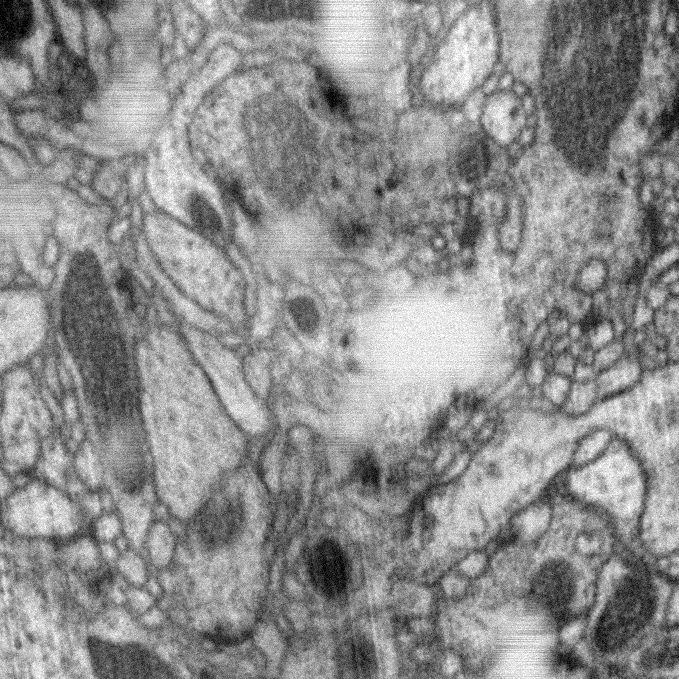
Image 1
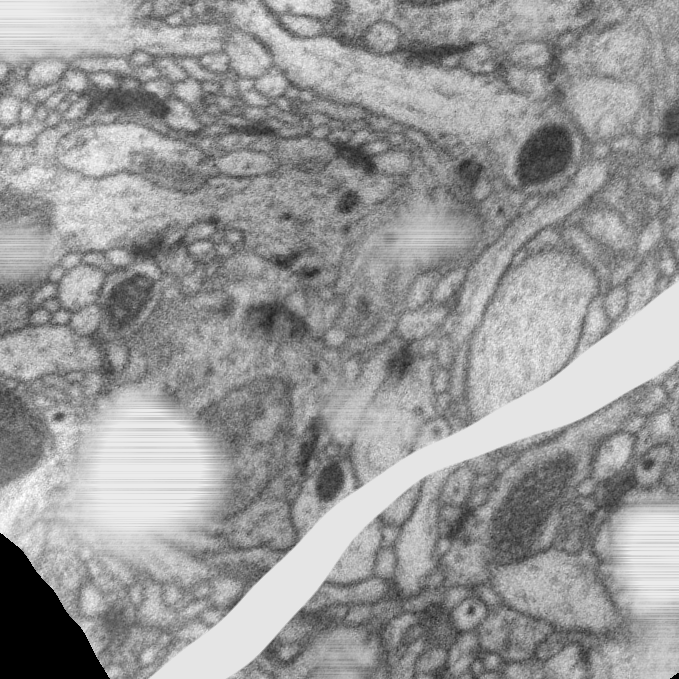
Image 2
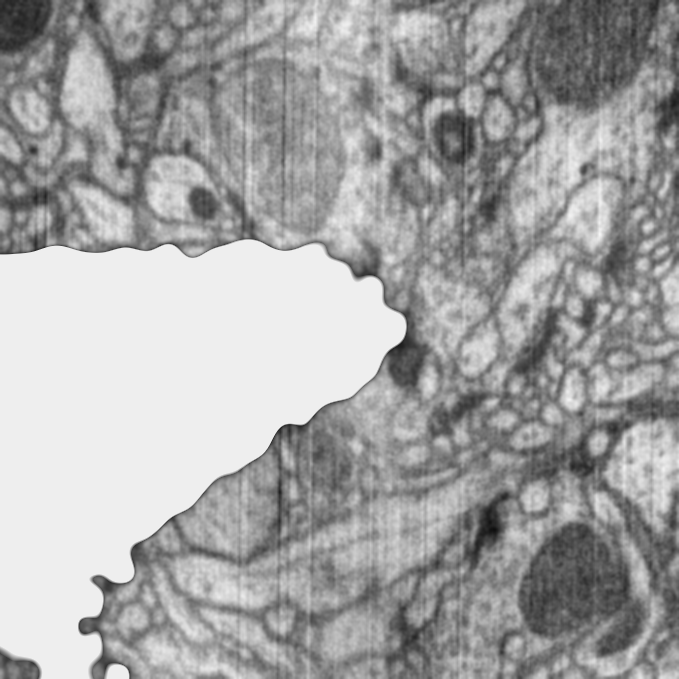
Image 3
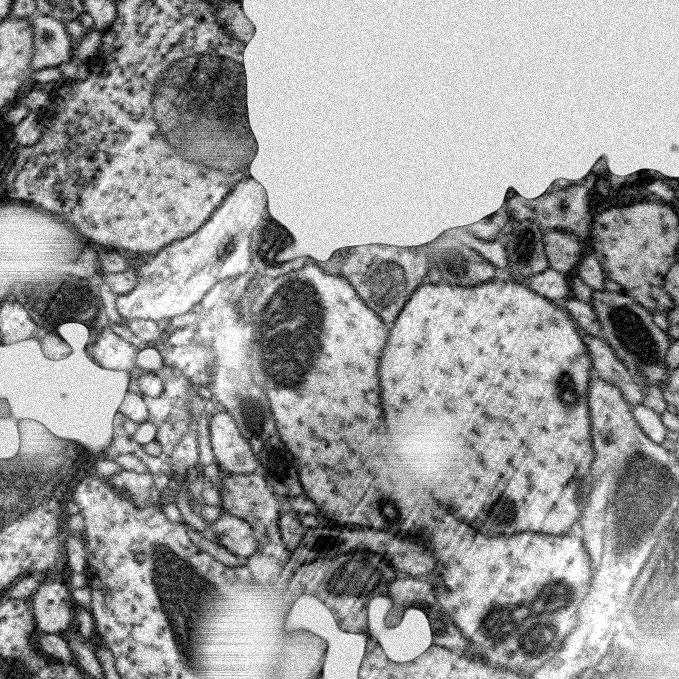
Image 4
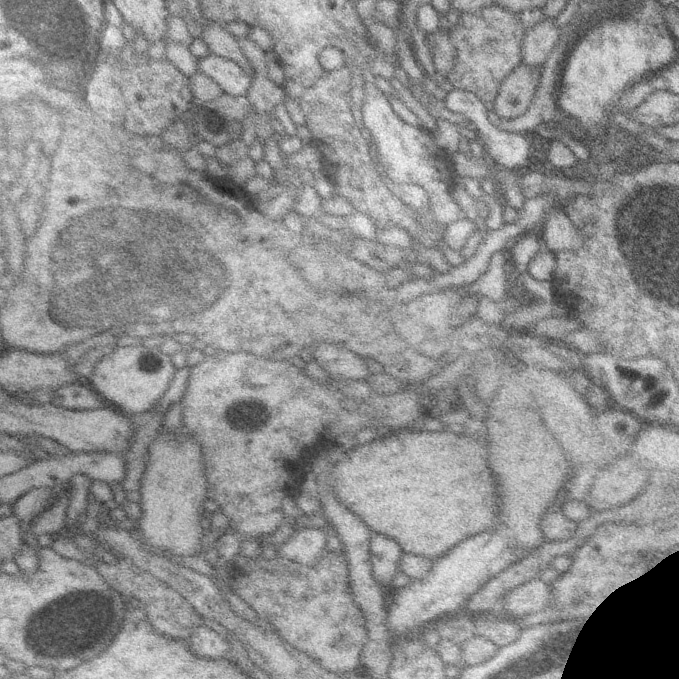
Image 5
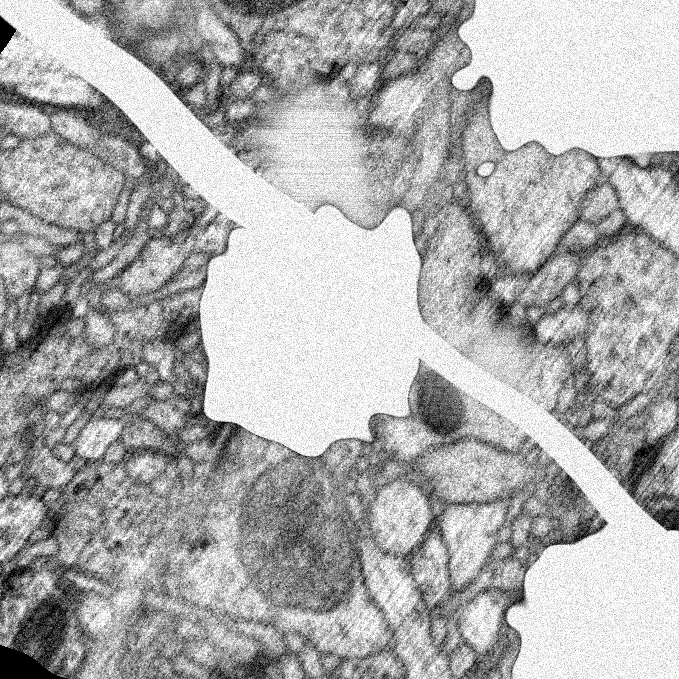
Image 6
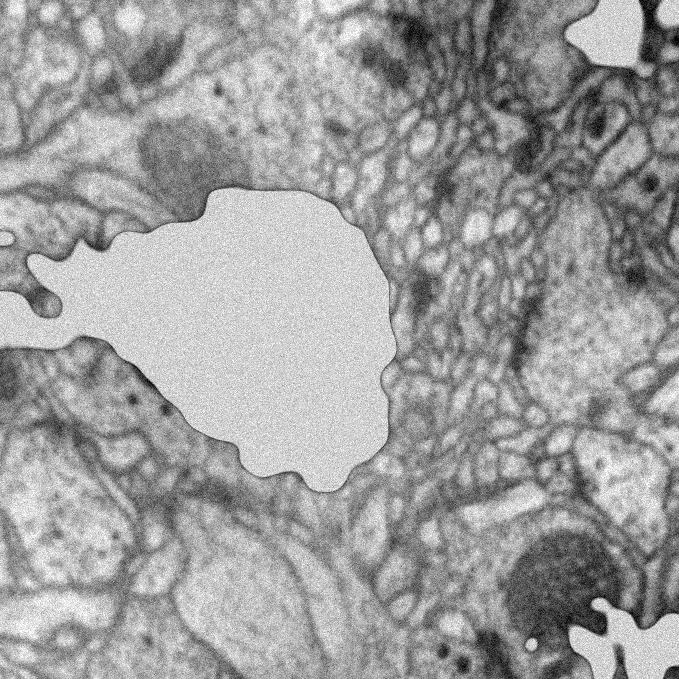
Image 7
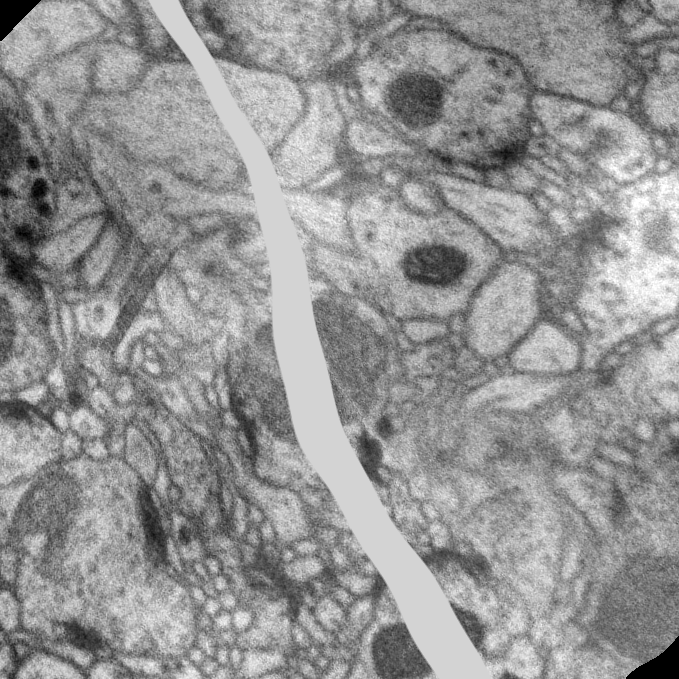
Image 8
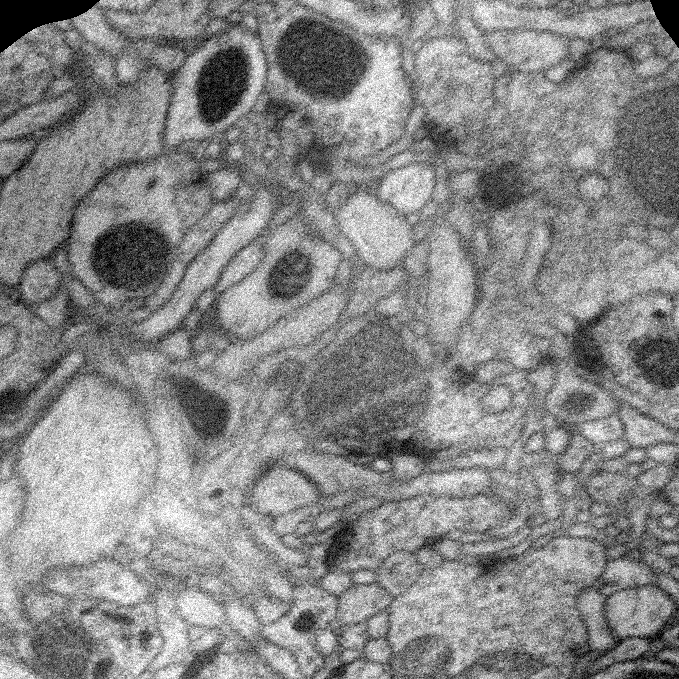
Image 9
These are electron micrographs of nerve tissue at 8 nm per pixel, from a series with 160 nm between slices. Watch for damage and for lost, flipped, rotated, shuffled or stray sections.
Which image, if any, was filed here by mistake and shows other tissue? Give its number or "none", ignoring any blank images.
4

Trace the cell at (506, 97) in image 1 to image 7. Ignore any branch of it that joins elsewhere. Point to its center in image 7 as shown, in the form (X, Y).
(423, 138)

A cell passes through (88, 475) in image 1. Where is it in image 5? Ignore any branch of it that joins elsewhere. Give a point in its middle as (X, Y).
(305, 547)

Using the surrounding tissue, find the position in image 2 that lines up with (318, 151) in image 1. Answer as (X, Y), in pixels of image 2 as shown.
(217, 418)

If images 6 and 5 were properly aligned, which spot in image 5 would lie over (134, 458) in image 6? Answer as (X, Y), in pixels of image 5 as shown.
(206, 109)

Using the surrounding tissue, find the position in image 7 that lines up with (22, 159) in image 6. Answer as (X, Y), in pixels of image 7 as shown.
(637, 327)

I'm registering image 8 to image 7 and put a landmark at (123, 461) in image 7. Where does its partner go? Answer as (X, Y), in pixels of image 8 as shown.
(427, 168)

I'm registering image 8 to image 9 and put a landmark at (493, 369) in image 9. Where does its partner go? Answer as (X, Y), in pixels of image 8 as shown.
(386, 479)

